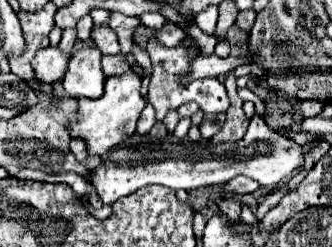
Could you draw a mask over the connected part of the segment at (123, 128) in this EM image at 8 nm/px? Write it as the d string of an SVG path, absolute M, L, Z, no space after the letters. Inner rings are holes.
M133 71L123 75L107 77L105 93L99 99L79 99L79 121L71 125L71 137L81 137L87 141L89 155L103 155L115 145L121 145L135 133L137 119L145 107L141 97L141 77Z

